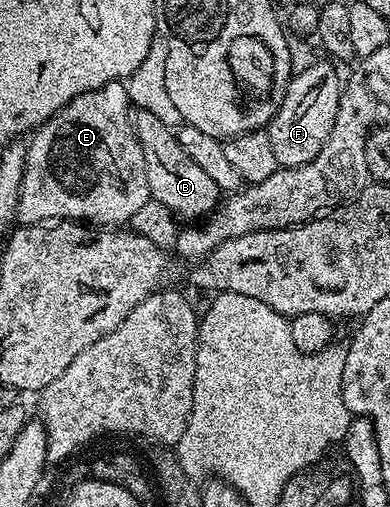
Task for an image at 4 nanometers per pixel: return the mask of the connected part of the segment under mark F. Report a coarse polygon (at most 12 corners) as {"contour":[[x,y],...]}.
{"contour":[[309,64],[267,125],[282,168],[331,138],[343,80]]}

